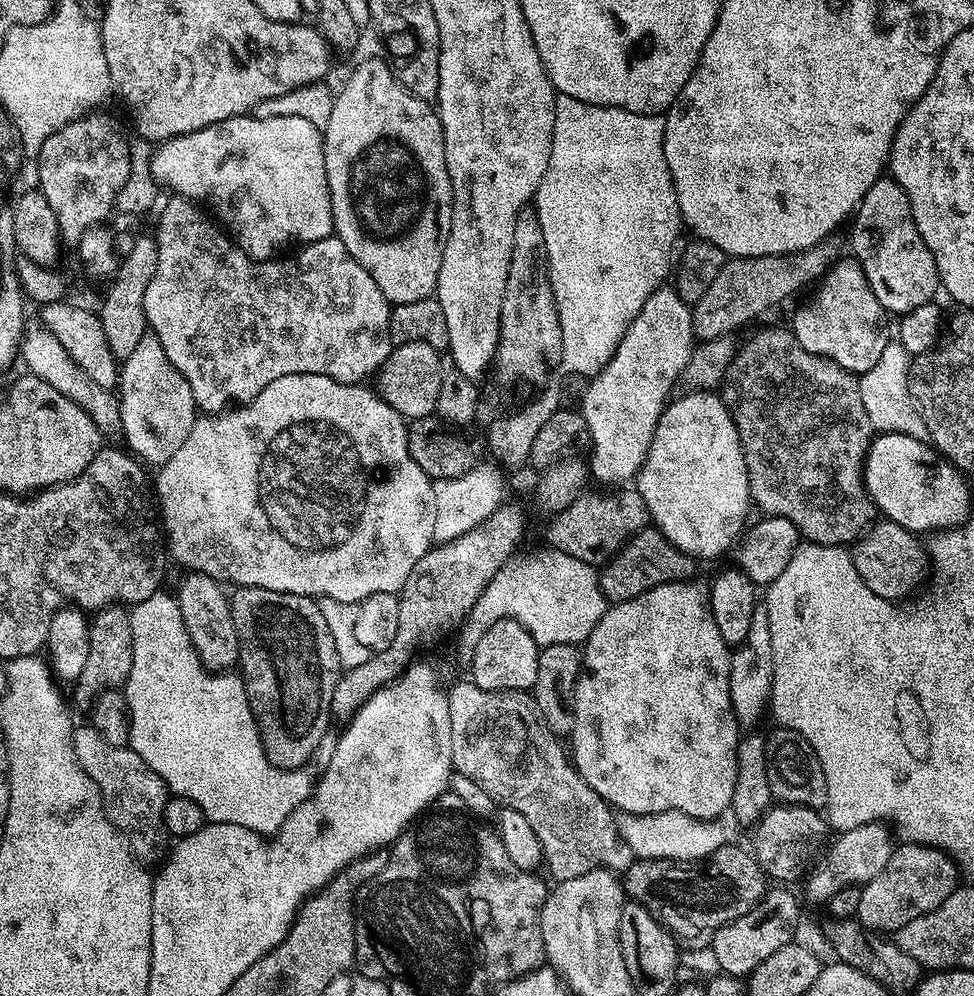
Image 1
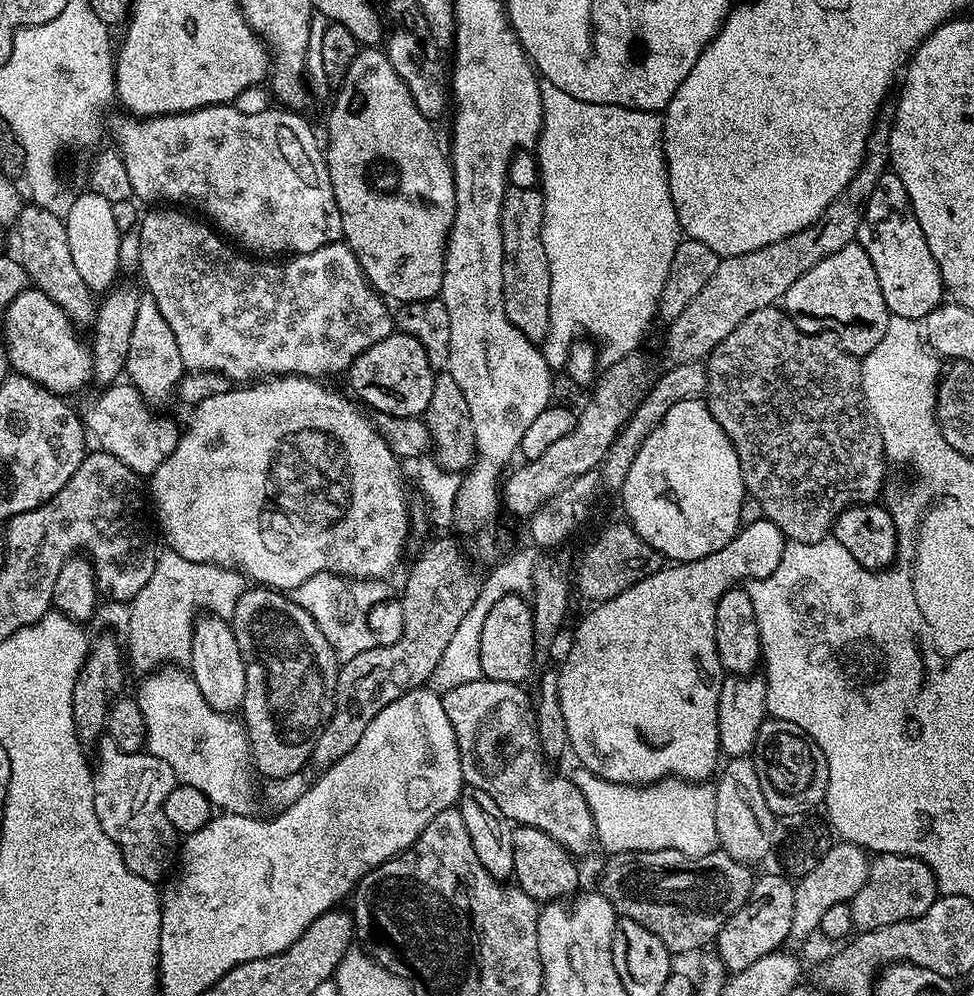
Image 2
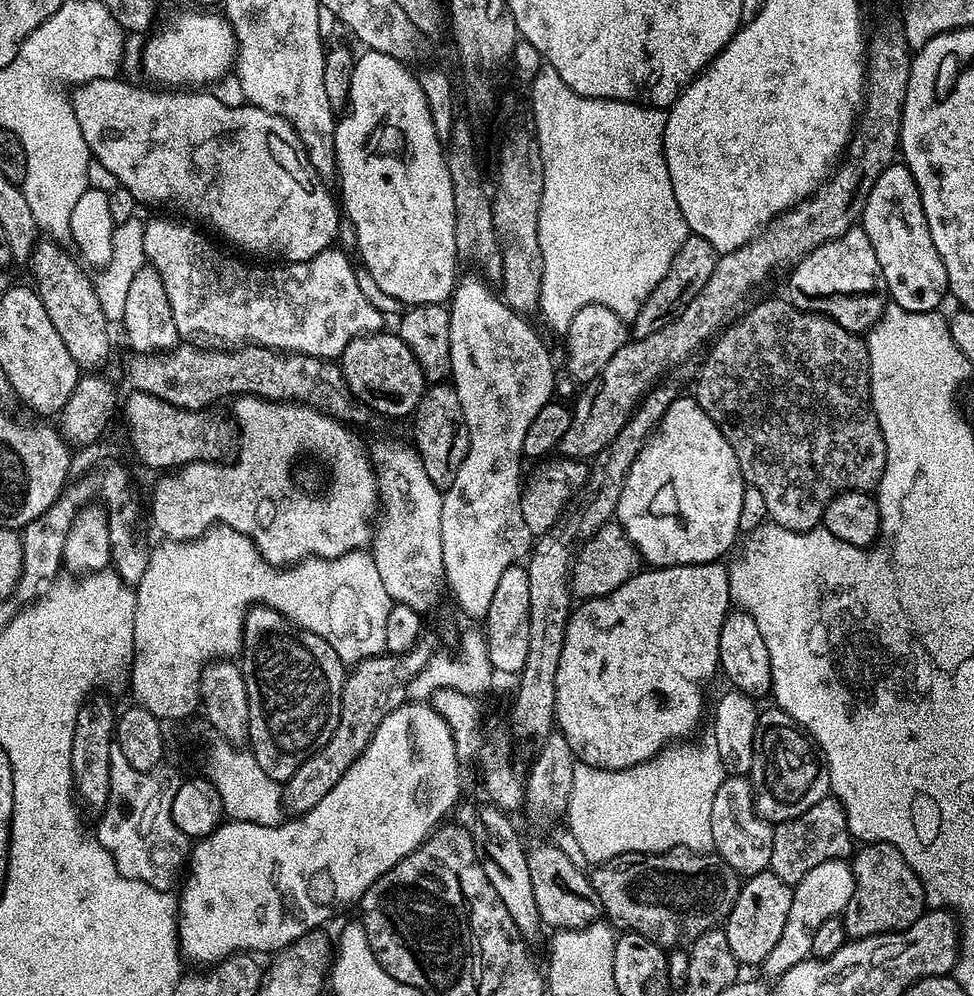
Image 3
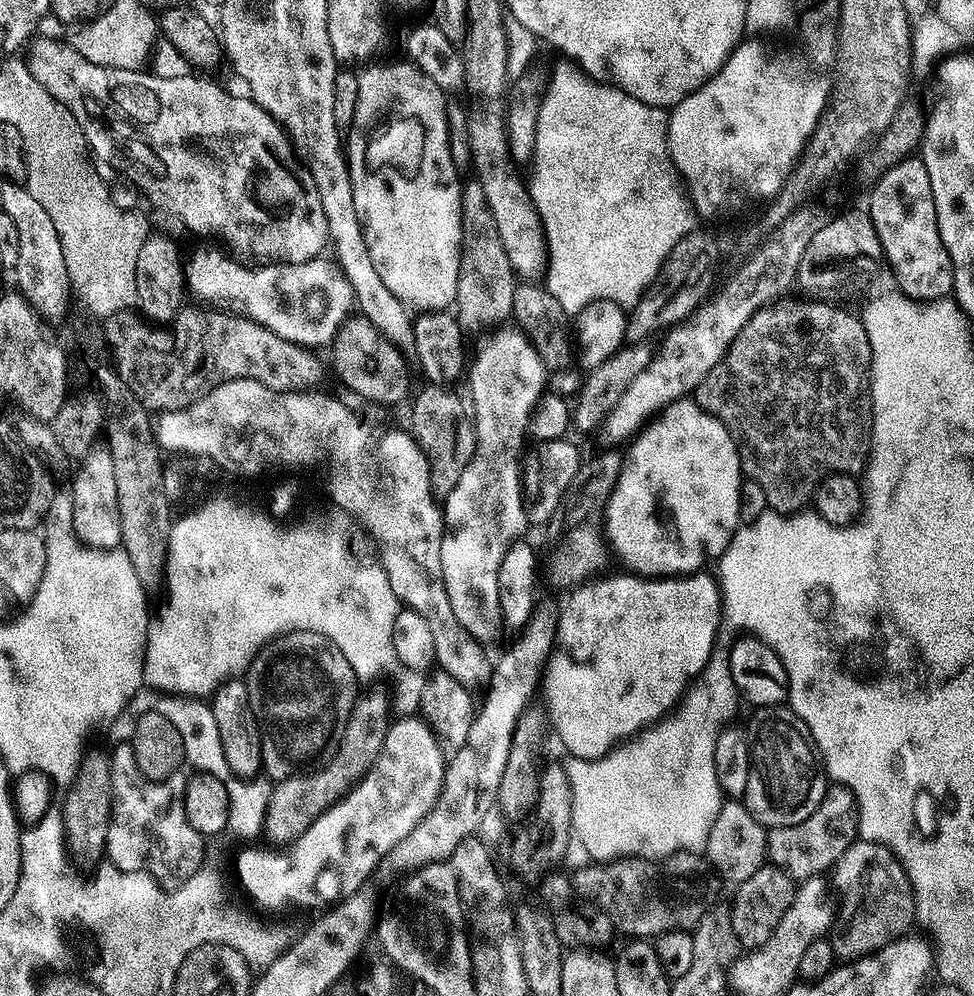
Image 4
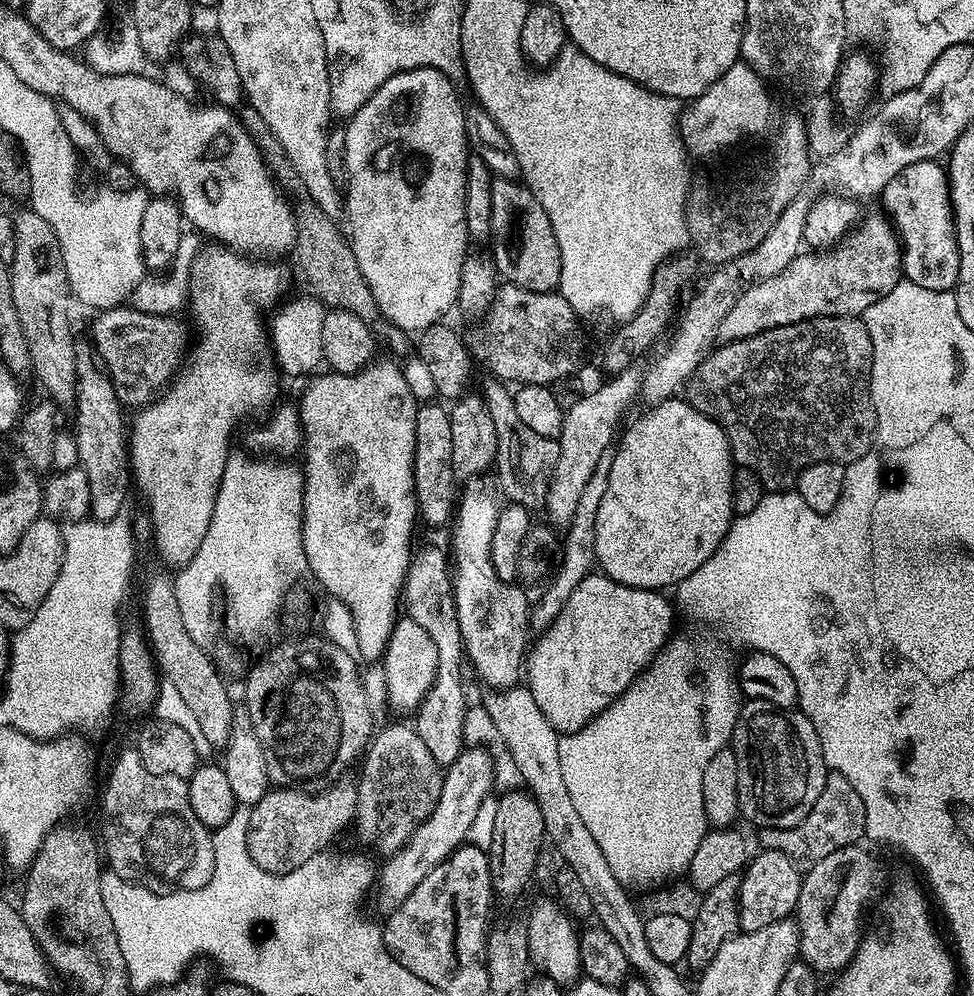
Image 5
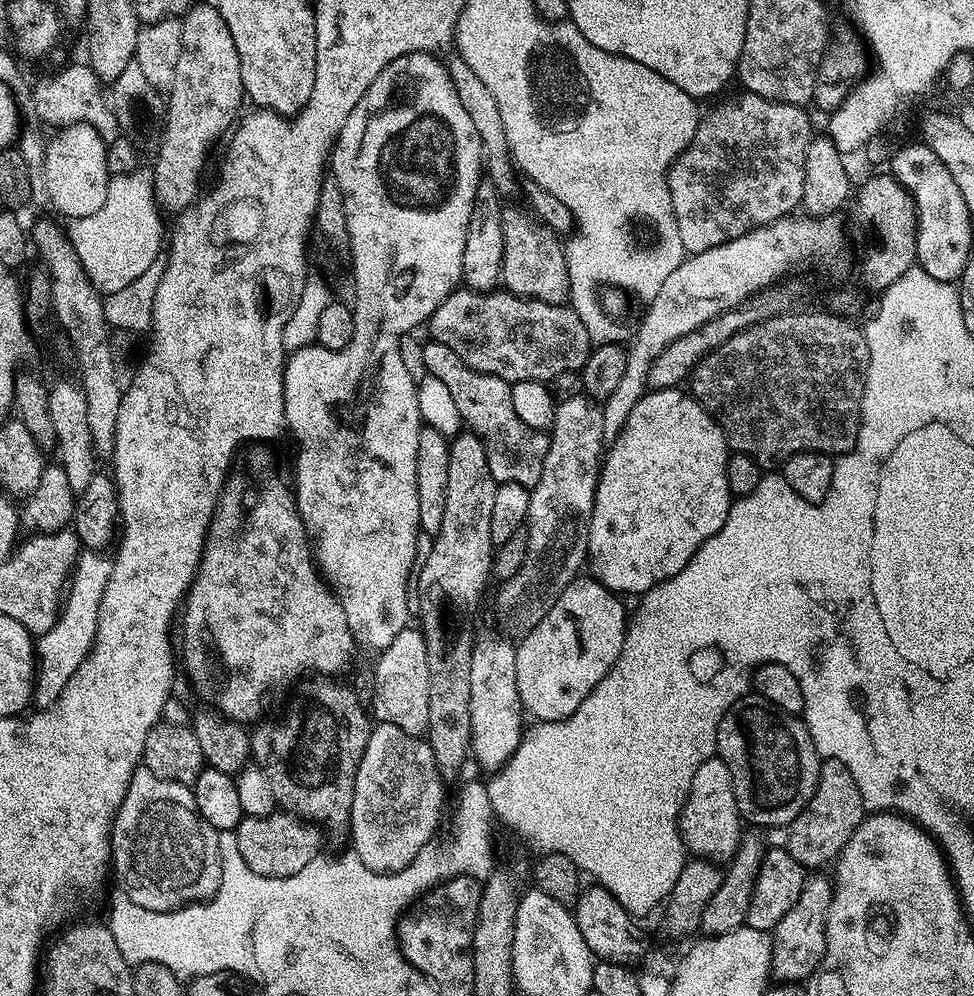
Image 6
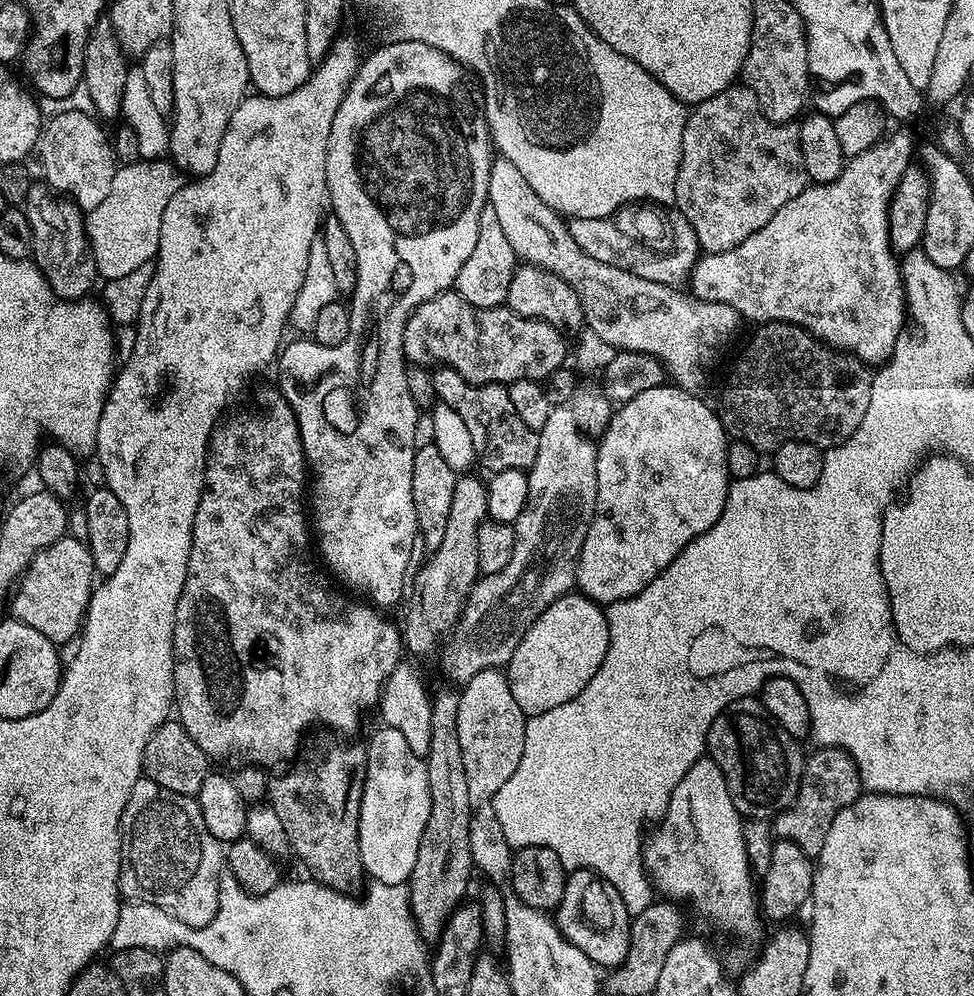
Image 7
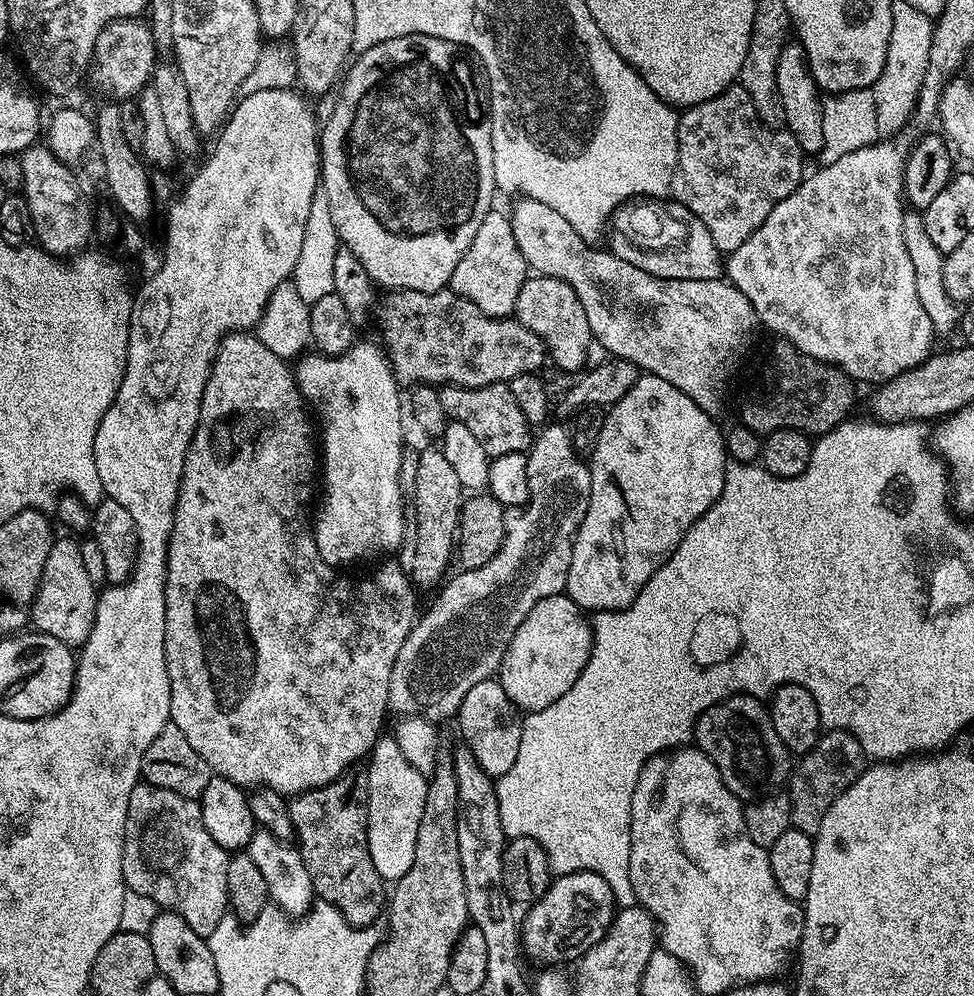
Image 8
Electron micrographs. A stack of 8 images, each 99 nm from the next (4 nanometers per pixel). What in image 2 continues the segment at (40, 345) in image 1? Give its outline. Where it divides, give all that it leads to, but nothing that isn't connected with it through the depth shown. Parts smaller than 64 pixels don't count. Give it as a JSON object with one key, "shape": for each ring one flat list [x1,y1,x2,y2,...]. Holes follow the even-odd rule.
{"shape":[[130,382,107,385,101,392,104,393,93,402,88,416,86,412,86,428,91,439,93,436,100,443,97,445,118,458,118,462,126,462,126,466,130,466,137,476,151,477,152,472,158,470,161,462,176,449,181,429,176,429,174,421,155,416,153,405]]}

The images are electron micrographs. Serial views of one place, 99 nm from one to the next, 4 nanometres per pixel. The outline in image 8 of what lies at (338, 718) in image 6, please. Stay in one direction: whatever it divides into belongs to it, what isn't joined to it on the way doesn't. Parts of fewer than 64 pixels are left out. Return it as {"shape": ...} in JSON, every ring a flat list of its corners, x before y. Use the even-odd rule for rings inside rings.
{"shape":[[349,770,321,788,293,795,288,808,315,895,323,903,333,904,350,926,366,928,375,925,380,912,382,916,385,911,386,882,374,870,368,849,368,778,363,771,356,771]]}

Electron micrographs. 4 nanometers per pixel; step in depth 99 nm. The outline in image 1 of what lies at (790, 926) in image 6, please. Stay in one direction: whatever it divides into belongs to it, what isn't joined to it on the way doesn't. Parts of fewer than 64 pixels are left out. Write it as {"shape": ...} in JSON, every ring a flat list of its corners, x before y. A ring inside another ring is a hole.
{"shape":[[901,843,893,847,890,862,866,885,861,887,861,902,855,914,865,928,881,934,894,934,906,922,930,914,958,887,956,861,940,848,928,844]]}

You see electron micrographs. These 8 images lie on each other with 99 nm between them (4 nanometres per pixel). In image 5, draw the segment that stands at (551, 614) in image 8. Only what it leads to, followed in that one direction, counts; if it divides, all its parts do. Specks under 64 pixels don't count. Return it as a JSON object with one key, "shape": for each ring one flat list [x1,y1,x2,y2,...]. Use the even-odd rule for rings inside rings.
{"shape":[[589,574,586,578,582,578,582,582,578,582,578,586,574,586,574,594,570,594,570,598,566,598,566,606,562,606,562,610,558,614,558,618,554,618,554,622,545,632,539,633,540,640,531,645,530,651,526,656,526,687,530,694,534,696,534,701,538,702,538,707,550,722,550,726,556,728,560,734,570,732,581,732,592,719,602,710,606,710,612,702,628,687,640,677,640,673,651,664,653,658,659,654,668,643,673,635,672,629,672,608,674,612,674,604,671,599,668,600,663,591,653,590,651,588,631,588,630,586,622,586,618,582,614,582,609,576,603,574]]}

